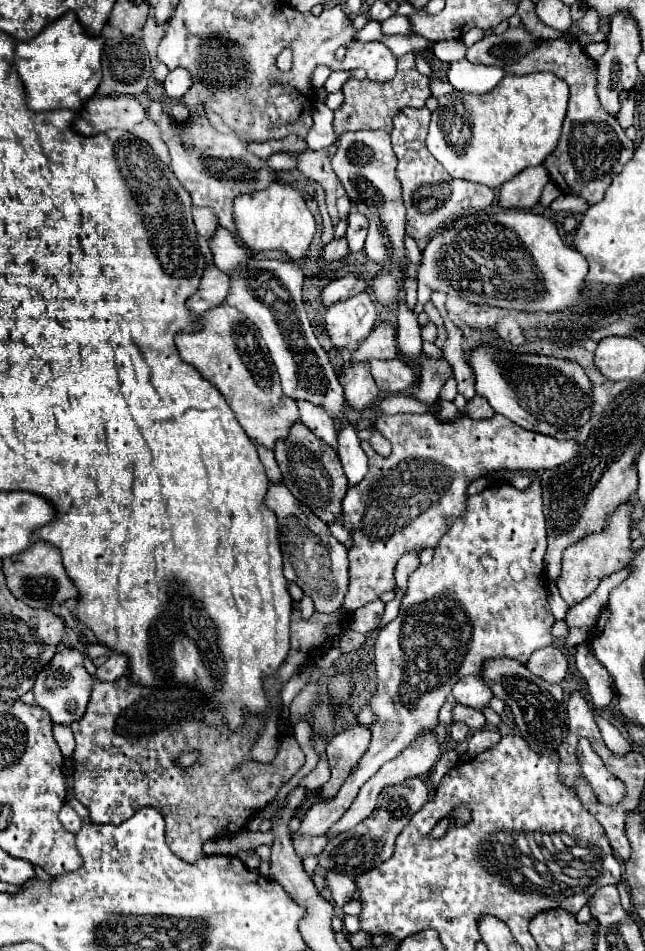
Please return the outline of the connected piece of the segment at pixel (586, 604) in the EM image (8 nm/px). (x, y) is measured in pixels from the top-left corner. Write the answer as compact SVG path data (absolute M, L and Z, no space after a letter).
M623 568L607 578L601 580L601 584L597 586L597 590L588 596L585 600L569 608L567 612L567 626L569 626L569 636L567 640L563 640L563 644L567 648L573 648L581 642L587 642L591 632L593 632L593 626L601 614L601 610L605 608L605 602L607 602L607 596L609 592L623 582L623 578L629 576L629 572Z

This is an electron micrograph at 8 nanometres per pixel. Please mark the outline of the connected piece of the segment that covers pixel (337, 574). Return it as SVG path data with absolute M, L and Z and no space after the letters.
M271 484L267 492L267 506L275 512L281 530L281 550L285 564L285 578L295 582L305 596L315 604L317 612L333 614L341 610L349 586L347 548L335 540L329 526L323 524L311 510L307 510L285 484Z

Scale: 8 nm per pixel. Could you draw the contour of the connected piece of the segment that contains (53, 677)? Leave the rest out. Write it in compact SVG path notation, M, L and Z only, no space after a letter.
M61 646L53 660L41 670L35 682L35 704L45 708L53 720L53 724L73 724L83 718L89 694L93 688L93 676L83 668L83 652L71 646Z

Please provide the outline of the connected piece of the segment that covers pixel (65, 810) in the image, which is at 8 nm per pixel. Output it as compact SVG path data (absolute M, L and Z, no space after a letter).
M65 802L63 804L63 808L61 808L61 812L59 812L59 820L61 820L61 824L67 828L67 830L71 830L71 832L77 832L81 826L83 826L83 820L79 818L79 814Z

